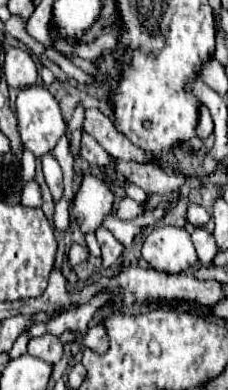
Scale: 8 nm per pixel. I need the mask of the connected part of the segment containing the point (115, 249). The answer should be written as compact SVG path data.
M103 226L95 230L95 235L101 252L103 252L103 254L101 254L101 256L103 256L103 266L105 266L105 268L111 268L111 266L121 258L123 246L121 246L121 242L117 242L115 236L113 236L109 230L105 230Z

